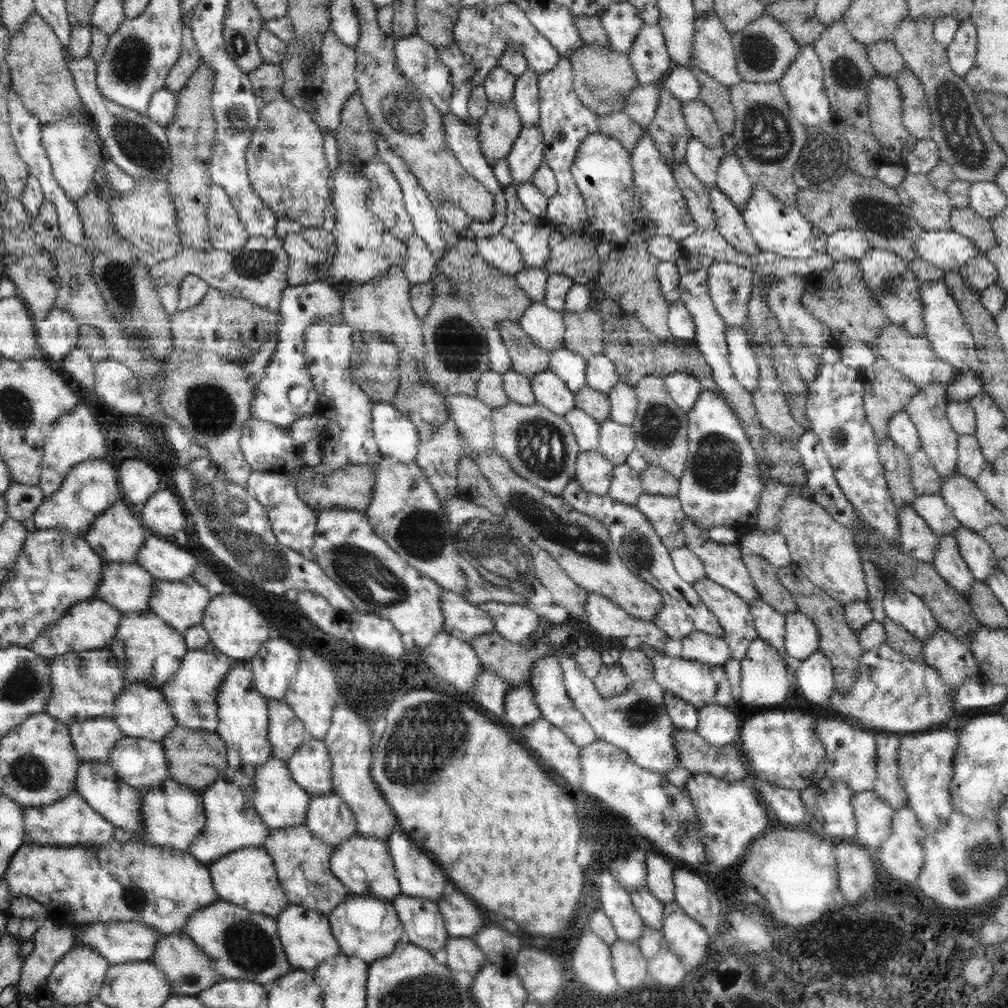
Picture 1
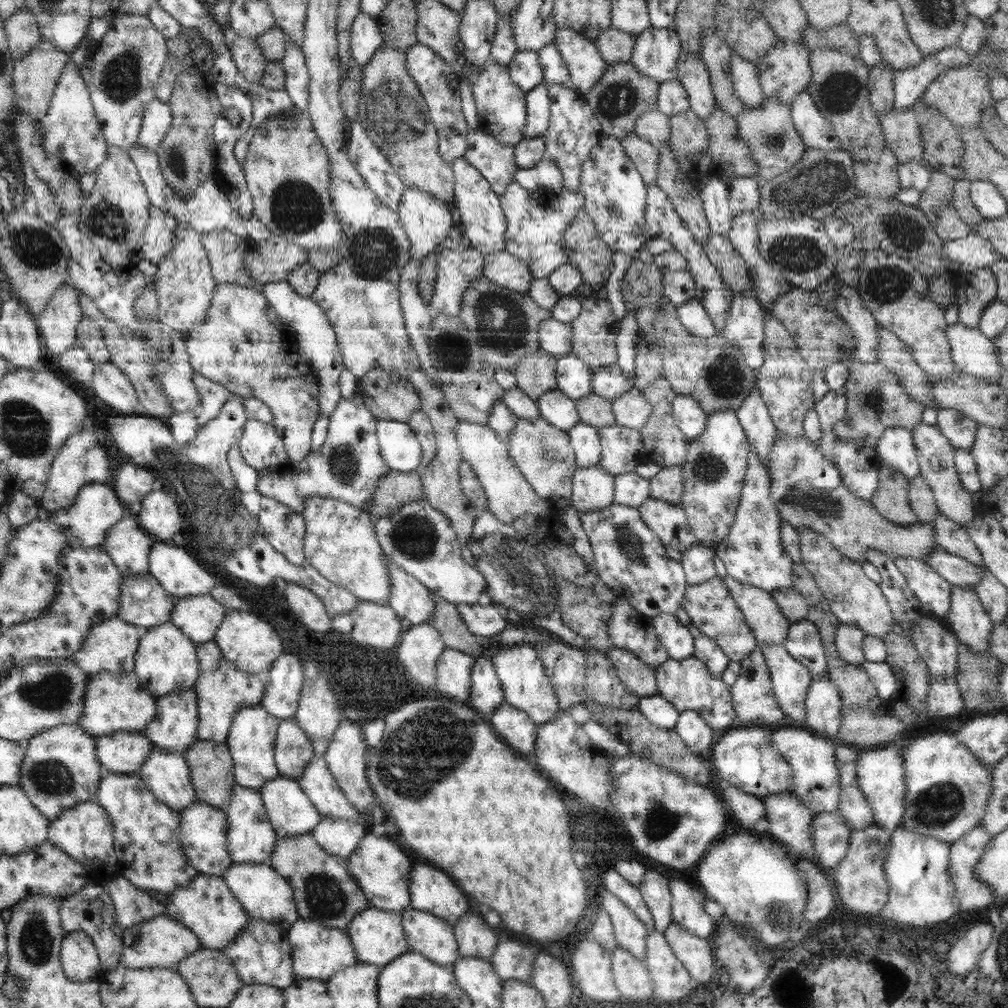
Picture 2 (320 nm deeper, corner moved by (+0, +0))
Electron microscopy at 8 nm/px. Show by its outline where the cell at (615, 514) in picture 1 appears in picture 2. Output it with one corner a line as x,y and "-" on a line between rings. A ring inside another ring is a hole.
615,503
602,510
576,511
582,528
588,535
600,580
608,585
618,598
626,600
632,608
647,618
660,613
675,616
694,636
693,656
701,660
714,676
720,677
731,660
714,640
692,624
690,616
683,608
685,590
689,585
685,570
680,561
668,556
655,532
641,519
640,511

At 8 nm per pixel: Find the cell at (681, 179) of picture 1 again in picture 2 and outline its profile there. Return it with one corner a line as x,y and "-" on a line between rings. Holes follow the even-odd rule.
711,232
705,243
705,253
733,294
747,294
753,286
751,274
745,260
734,250
726,234

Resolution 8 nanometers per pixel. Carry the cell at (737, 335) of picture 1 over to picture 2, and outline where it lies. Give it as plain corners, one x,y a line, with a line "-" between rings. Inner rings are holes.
754,385
746,401
735,410
740,426
746,433
749,450
762,457
764,463
768,462
768,455
777,437
777,428
772,422
770,413
762,401
758,386

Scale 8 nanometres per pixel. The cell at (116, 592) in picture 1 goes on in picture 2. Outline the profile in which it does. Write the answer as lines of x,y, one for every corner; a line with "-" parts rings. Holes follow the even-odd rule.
148,572
145,574
124,575
121,582
120,609
117,617
137,626
141,631
160,626
171,620
170,613
174,606
174,598
164,587

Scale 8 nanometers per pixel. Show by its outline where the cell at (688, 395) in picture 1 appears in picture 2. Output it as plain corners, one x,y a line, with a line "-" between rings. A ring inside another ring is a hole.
675,396
673,404
673,419
676,426
684,433
685,440
690,443
696,440
705,431
707,414
691,397

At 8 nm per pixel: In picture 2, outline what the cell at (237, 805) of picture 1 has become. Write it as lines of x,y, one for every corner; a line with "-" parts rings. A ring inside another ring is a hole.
235,784
232,796
224,808
224,812
226,822
228,822
226,845
231,860
239,864
270,865
271,851
278,839
276,838
276,832
271,829
259,791

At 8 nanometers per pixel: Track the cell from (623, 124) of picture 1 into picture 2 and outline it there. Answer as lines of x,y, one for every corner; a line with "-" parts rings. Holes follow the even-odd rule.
635,132
621,139
621,145
641,174
644,184
655,184
659,163
659,150
647,140
642,140

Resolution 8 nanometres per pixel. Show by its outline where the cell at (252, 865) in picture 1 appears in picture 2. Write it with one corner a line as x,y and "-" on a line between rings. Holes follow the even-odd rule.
232,862
232,865
224,873
223,879
232,891
232,894
244,907
249,918
263,920
270,924
277,924
277,926
283,927
284,929
289,929
299,919
290,883
269,865
253,863
239,864

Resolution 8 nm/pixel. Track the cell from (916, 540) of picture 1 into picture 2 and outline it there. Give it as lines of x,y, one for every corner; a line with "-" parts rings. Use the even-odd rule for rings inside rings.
937,546
927,562
951,586
976,586
983,577
983,570
960,556

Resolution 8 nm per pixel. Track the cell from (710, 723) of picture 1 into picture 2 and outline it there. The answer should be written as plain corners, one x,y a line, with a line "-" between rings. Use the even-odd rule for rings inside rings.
698,711
679,712
673,731
684,741
692,753
706,754
724,734
722,730
710,728

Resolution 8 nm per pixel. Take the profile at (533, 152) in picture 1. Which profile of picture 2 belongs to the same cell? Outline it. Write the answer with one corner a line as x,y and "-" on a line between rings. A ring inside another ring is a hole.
546,83
537,84
530,92
525,93
526,127
523,139
543,136
549,128
550,97

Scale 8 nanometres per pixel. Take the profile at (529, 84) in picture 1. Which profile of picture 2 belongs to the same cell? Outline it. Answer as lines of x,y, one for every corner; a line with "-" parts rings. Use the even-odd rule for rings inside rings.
522,49
509,62
509,75
525,93
530,92
537,84
545,83
543,70
537,52

